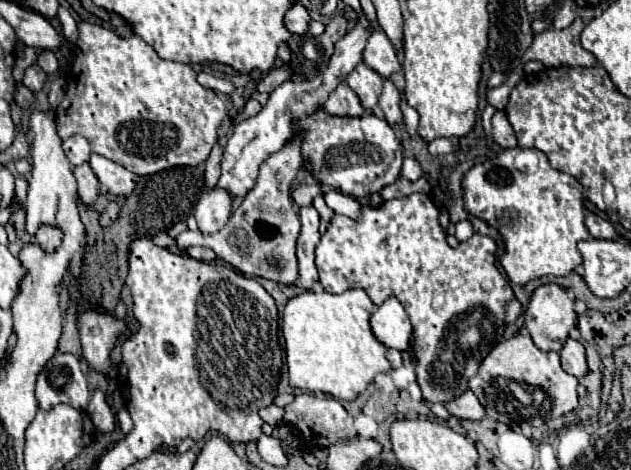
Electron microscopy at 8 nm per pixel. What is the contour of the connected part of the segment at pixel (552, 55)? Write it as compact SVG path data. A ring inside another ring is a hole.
M574 20L564 30L544 30L534 36L532 46L526 50L524 60L536 60L544 66L594 66L596 58L586 52L580 44L580 32L584 30L582 20Z

